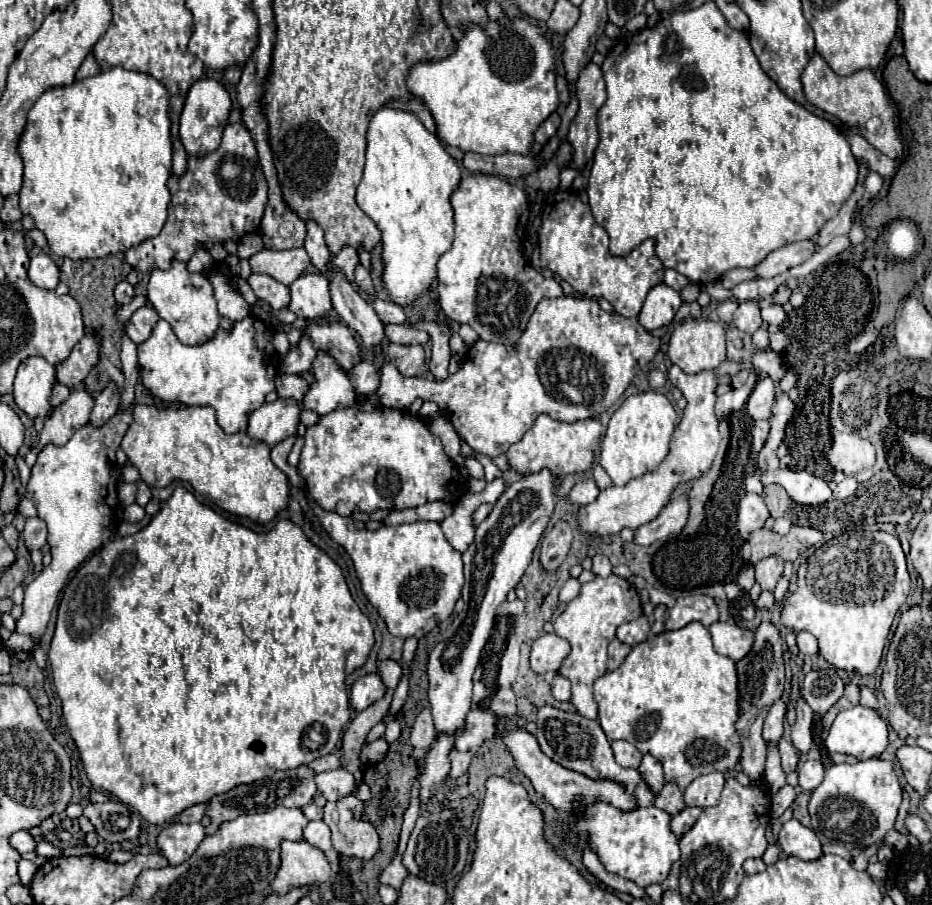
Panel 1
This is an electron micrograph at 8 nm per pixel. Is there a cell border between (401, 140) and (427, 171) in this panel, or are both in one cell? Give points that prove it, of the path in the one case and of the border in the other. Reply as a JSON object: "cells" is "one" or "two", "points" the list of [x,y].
{"cells":"one","points":[[412,157]]}

